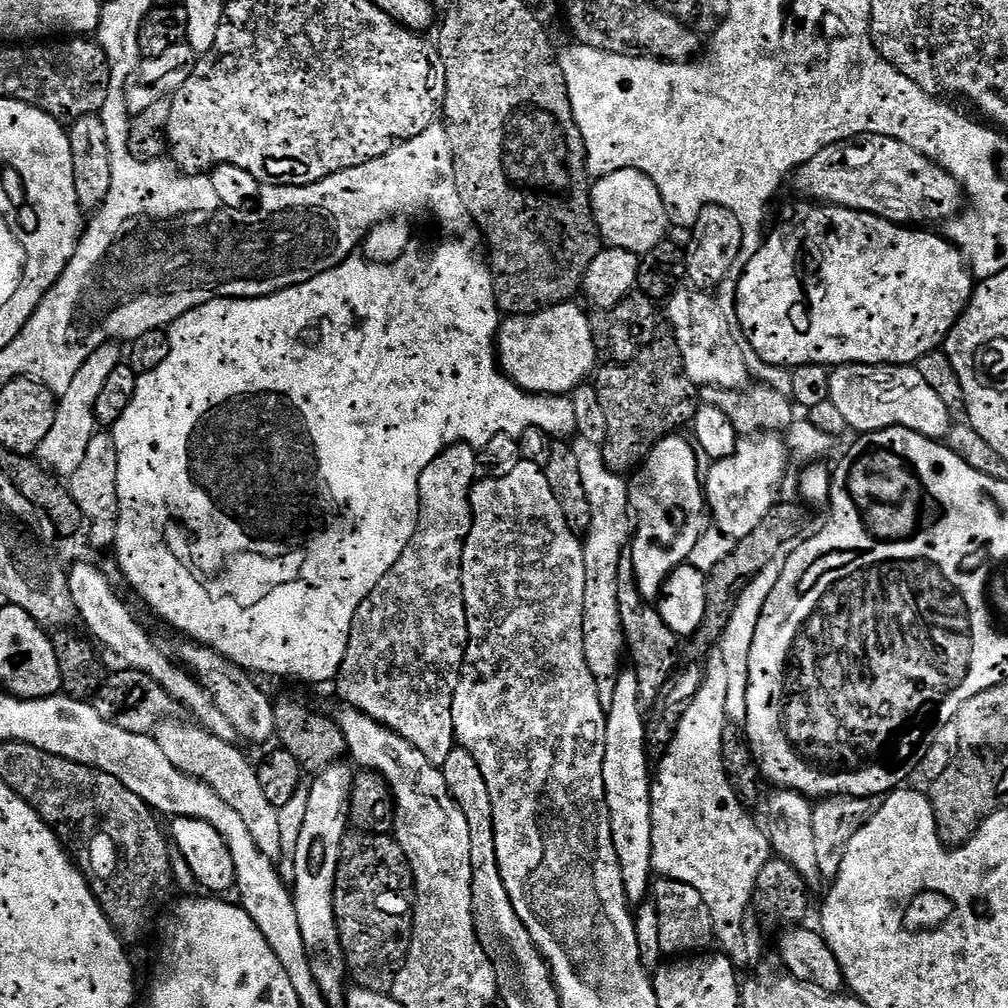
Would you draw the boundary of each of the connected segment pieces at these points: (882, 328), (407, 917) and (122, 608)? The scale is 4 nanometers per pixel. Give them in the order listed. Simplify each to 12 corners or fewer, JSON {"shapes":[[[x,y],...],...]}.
{"shapes":[[[800,202],[736,281],[766,363],[912,366],[974,277],[943,235]],[[395,835],[342,842],[334,918],[349,977],[391,993],[416,889]],[[100,568],[67,569],[79,623],[200,727],[235,741],[210,694],[148,637]]]}

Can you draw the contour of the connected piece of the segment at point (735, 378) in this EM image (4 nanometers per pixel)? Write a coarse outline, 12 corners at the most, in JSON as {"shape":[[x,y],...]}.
{"shape":[[685,287],[666,300],[684,373],[738,389],[746,361],[717,297]]}

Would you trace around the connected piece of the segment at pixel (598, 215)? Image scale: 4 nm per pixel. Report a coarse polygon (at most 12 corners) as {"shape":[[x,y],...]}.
{"shape":[[599,177],[589,204],[609,247],[641,256],[670,229],[650,177]]}

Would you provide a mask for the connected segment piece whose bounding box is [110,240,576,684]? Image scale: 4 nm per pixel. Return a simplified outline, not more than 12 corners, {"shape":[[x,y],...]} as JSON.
{"shape":[[460,240],[167,329],[114,553],[335,681],[452,444],[576,432]]}

